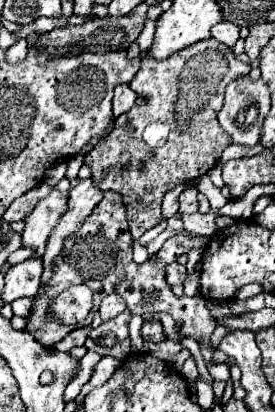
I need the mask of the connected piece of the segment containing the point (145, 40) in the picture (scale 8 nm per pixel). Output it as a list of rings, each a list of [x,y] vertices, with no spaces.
[[[147,18],[145,21],[144,28],[137,39],[137,42],[140,47],[139,54],[140,59],[146,56],[146,51],[148,51],[148,49],[151,47],[153,43],[154,33],[155,33],[155,23]]]

